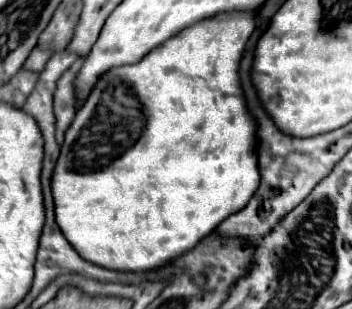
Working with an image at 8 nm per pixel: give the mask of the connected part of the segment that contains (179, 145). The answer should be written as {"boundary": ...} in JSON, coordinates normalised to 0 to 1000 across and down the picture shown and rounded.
{"boundary":[[[602,58],[602,71],[568,71],[568,84],[545,84],[545,97],[523,97],[523,110],[500,110],[500,123],[483,123],[466,136],[466,149],[432,162],[392,214],[341,214],[341,227],[313,227],[284,252],[273,272],[273,291],[250,311],[250,330],[216,362],[210,395],[182,434],[182,460],[170,479],[170,505],[159,518],[142,608],[153,641],[153,693],[159,725],[176,744],[182,770],[199,783],[199,796],[250,848],[330,880],[415,880],[443,874],[466,854],[494,848],[528,809],[545,809],[574,770],[585,770],[597,751],[619,738],[619,725],[648,706],[648,693],[665,693],[705,654],[705,641],[727,621],[727,602],[739,589],[739,563],[727,550],[727,505],[716,460],[716,382],[699,356],[693,304],[676,259],[676,201],[682,175],[693,162],[693,142],[705,117],[716,110],[716,58]]]}

